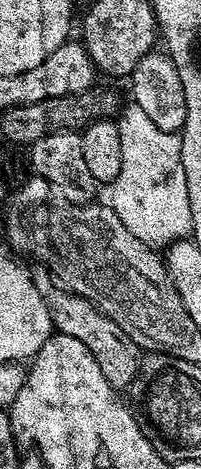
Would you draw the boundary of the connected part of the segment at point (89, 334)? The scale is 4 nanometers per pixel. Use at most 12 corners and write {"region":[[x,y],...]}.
{"region":[[32,277],[55,331],[96,356],[104,380],[122,392],[138,375],[140,347],[99,306]]}

